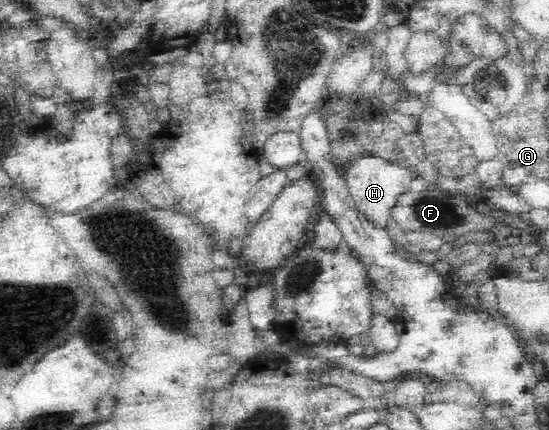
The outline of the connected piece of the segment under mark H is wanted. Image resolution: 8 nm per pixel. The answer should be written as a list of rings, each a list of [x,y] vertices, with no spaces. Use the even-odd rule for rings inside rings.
[[[364,154],[345,164],[341,168],[341,173],[349,191],[349,198],[353,200],[355,207],[375,228],[390,228],[389,212],[396,204],[397,196],[410,190],[413,180],[412,172],[406,168],[400,168],[384,158]]]

